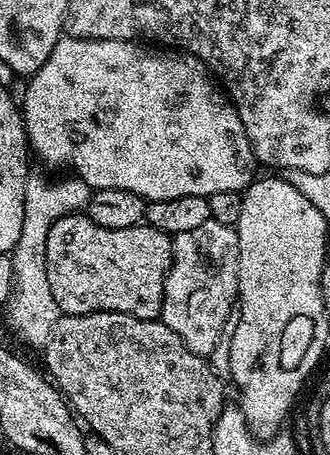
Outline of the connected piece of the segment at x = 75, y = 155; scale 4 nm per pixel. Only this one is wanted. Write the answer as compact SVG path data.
M63 36L57 42L57 47L47 56L47 64L39 68L28 79L29 87L25 90L25 99L20 99L19 109L25 119L25 134L29 138L29 148L49 166L58 166L58 171L72 172L76 177L90 186L93 190L103 188L123 188L127 192L135 192L135 196L145 199L146 203L159 200L175 200L179 196L203 196L208 198L215 192L241 192L255 180L253 166L255 159L249 143L247 132L237 115L233 103L219 89L218 83L208 66L205 66L193 54L182 56L177 52L161 52L156 54L148 45L138 44L133 40L99 40L98 38L74 38Z

